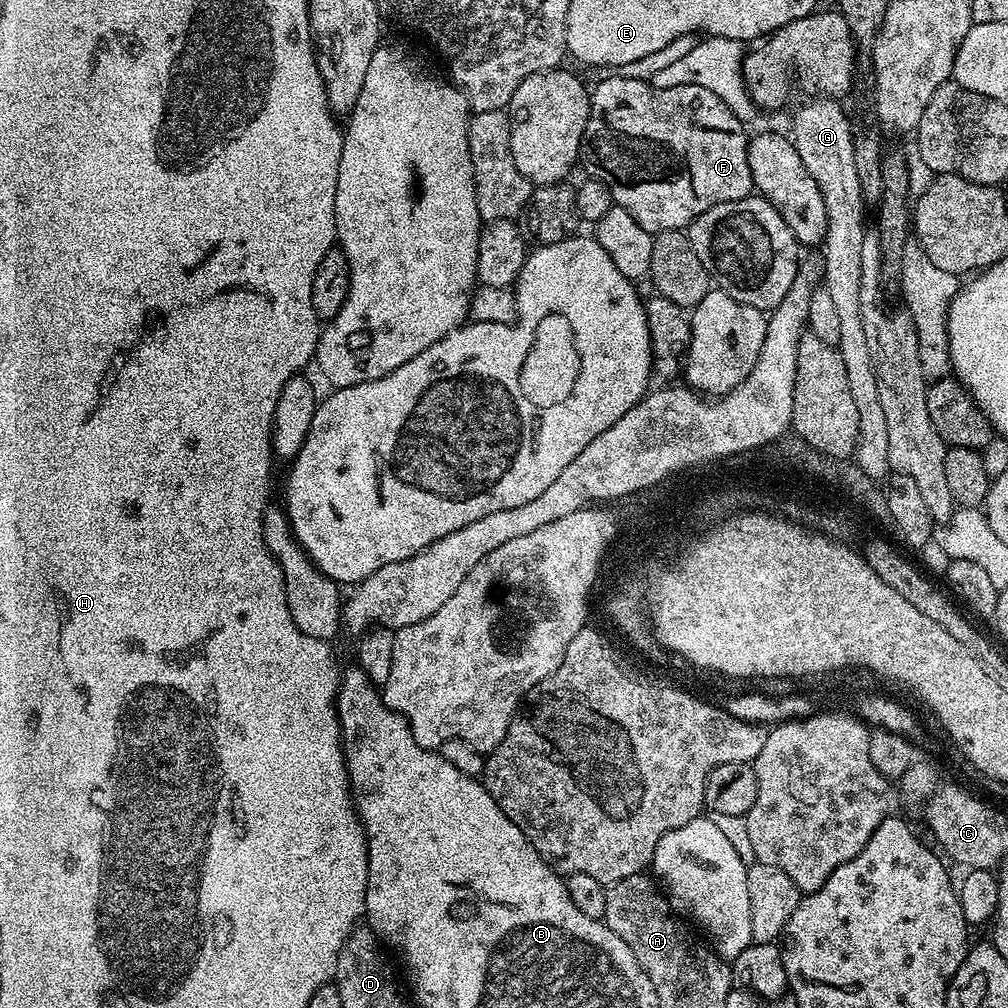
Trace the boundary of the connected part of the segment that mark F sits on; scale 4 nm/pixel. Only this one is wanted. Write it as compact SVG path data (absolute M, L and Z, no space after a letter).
M608 74L608 77L596 89L593 87L590 92L588 121L586 122L584 137L580 143L579 163L582 168L584 164L585 170L588 171L585 173L591 179L602 182L608 187L612 195L613 205L626 210L626 214L630 214L630 218L634 218L634 222L638 222L638 226L642 226L642 230L653 234L675 232L687 229L689 224L694 223L702 214L706 214L706 210L710 210L722 202L738 202L742 198L753 195L752 171L748 161L750 136L749 133L744 133L744 128L746 128L745 121L739 120L730 110L730 106L726 106L726 102L722 102L722 98L718 98L718 94L710 94L710 90L706 90L706 86L655 88L653 84L646 80L635 80L619 74Z

